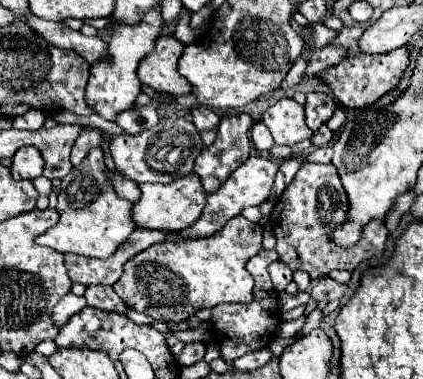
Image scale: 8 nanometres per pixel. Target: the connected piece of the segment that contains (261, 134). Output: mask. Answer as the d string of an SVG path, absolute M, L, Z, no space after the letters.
M255 122L253 128L251 128L251 140L253 140L253 146L263 152L263 150L269 150L275 142L273 142L273 136L271 132L267 130L267 126L263 122Z

